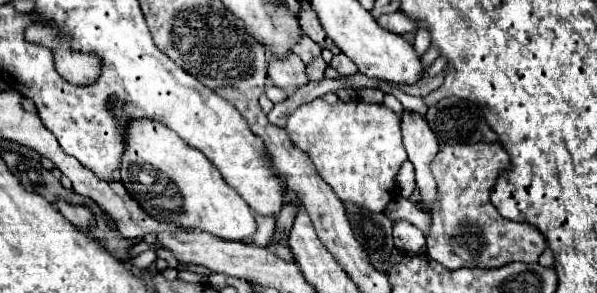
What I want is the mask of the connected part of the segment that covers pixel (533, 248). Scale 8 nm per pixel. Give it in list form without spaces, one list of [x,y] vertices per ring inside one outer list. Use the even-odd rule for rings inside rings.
[[[473,143],[473,145],[445,145],[435,161],[431,163],[433,175],[437,179],[437,193],[439,205],[437,211],[431,213],[431,235],[427,237],[427,255],[439,261],[447,269],[461,269],[461,267],[481,267],[481,269],[497,269],[509,265],[513,261],[535,263],[543,253],[545,237],[527,223],[515,223],[497,213],[497,207],[489,201],[491,187],[499,177],[501,169],[509,165],[509,155],[503,151],[499,143]],[[469,237],[475,237],[471,245]]]

